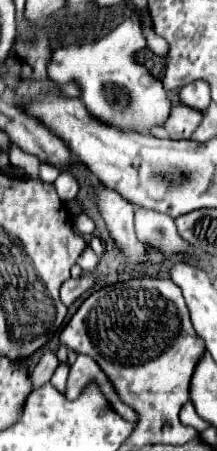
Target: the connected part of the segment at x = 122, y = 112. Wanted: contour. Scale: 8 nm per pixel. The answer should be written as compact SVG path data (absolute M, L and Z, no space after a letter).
M126 17L102 39L52 49L46 71L48 77L58 85L76 83L80 87L82 103L96 121L122 131L150 133L152 127L166 123L172 111L172 101L162 79L156 79L144 63L136 61L136 49L144 47L146 39L138 23L132 17Z

